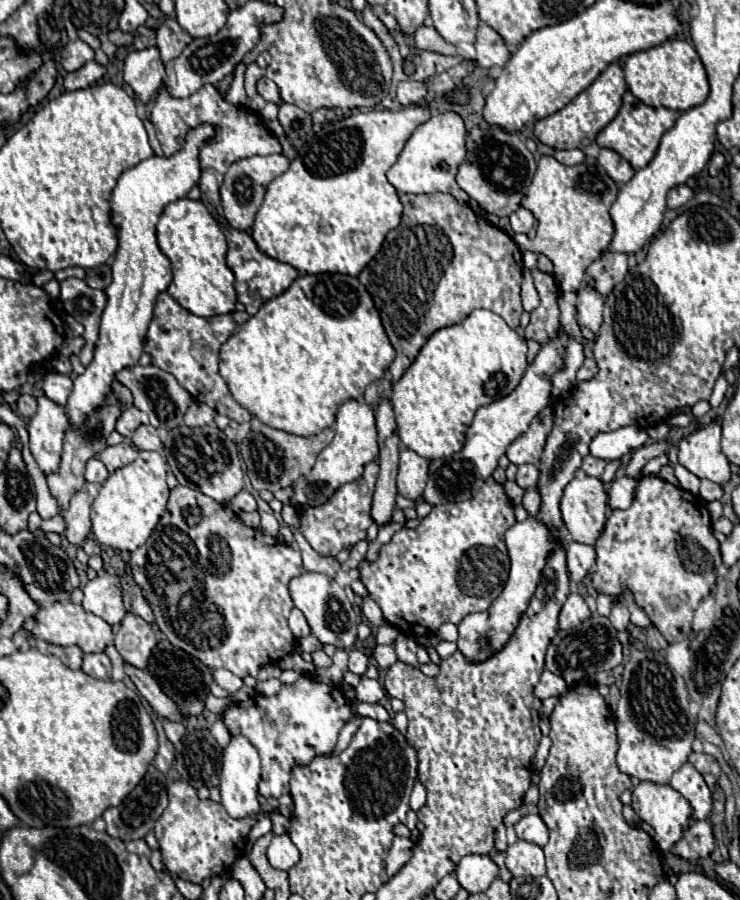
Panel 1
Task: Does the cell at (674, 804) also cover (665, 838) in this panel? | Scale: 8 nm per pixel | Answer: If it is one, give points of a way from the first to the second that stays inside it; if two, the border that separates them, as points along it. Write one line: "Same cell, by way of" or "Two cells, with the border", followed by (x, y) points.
Same cell, by way of (663, 835)

